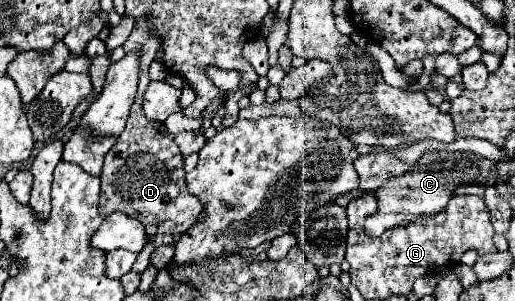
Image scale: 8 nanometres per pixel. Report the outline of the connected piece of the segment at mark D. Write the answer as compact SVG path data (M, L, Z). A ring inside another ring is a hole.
M145 20L135 24L135 30L131 32L131 36L127 38L127 42L123 44L125 52L141 52L141 62L139 62L139 86L137 86L137 94L135 94L135 102L131 106L131 114L127 120L127 126L123 130L123 134L117 138L117 142L113 144L113 148L107 152L105 156L105 164L103 164L103 172L101 172L101 200L99 200L99 214L103 218L107 218L113 212L123 212L131 218L137 218L145 228L147 234L183 234L195 220L197 214L201 212L201 204L195 196L191 196L185 188L185 172L183 172L183 156L173 140L173 136L167 132L167 128L161 122L153 122L149 120L143 110L141 110L141 96L149 84L149 64L155 60L157 48L159 48L159 40L157 36L153 36L149 32L149 24Z

